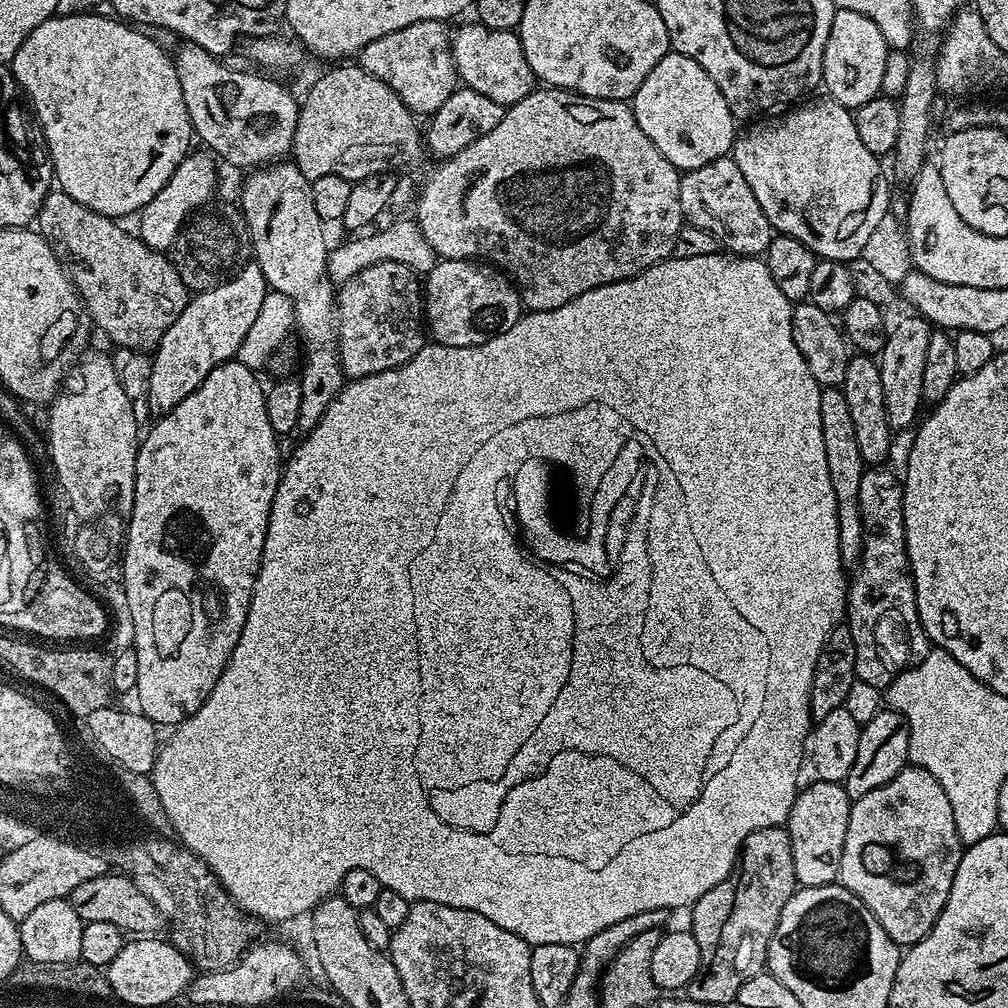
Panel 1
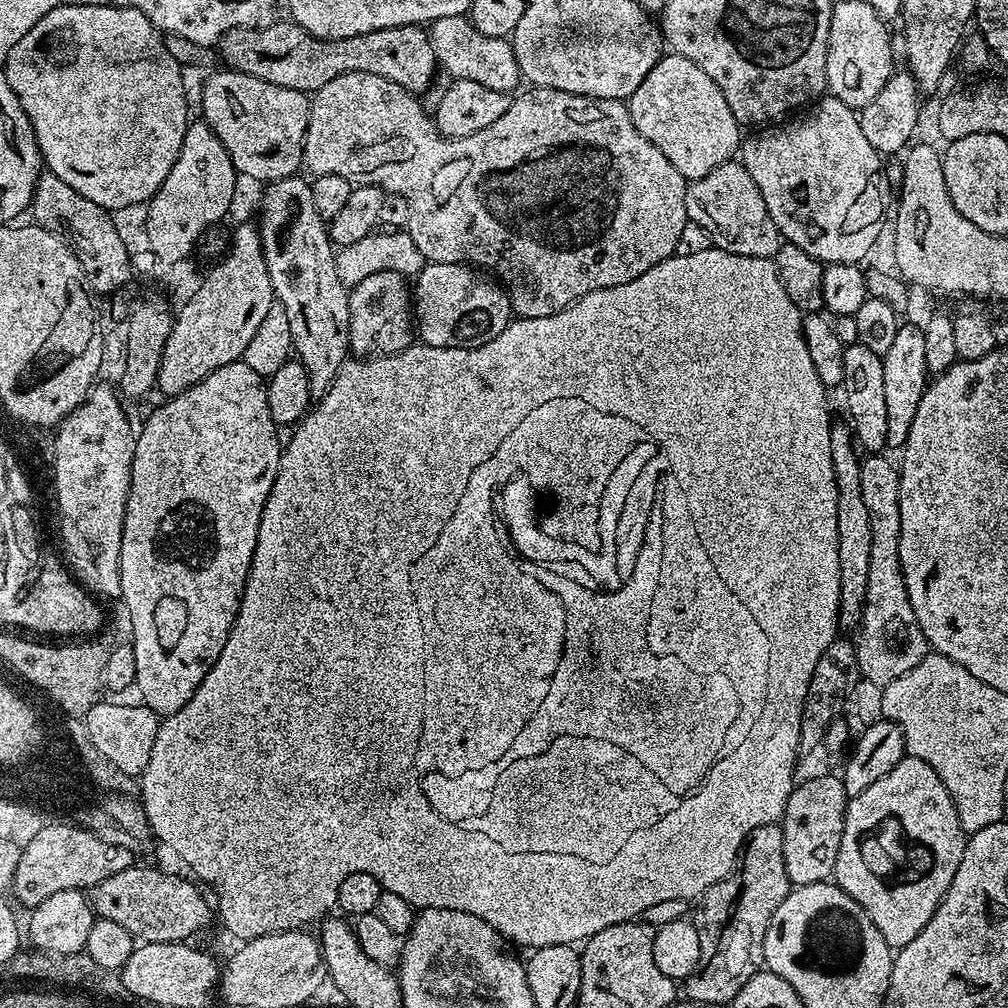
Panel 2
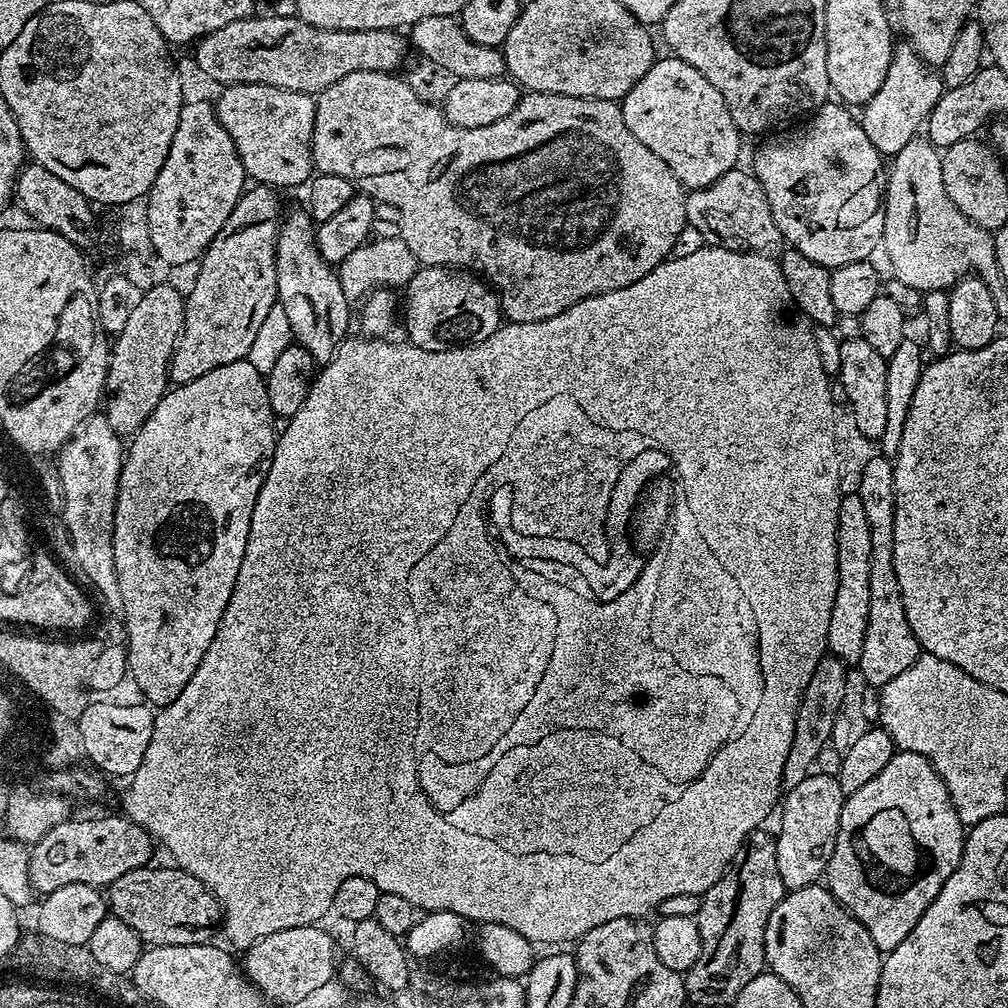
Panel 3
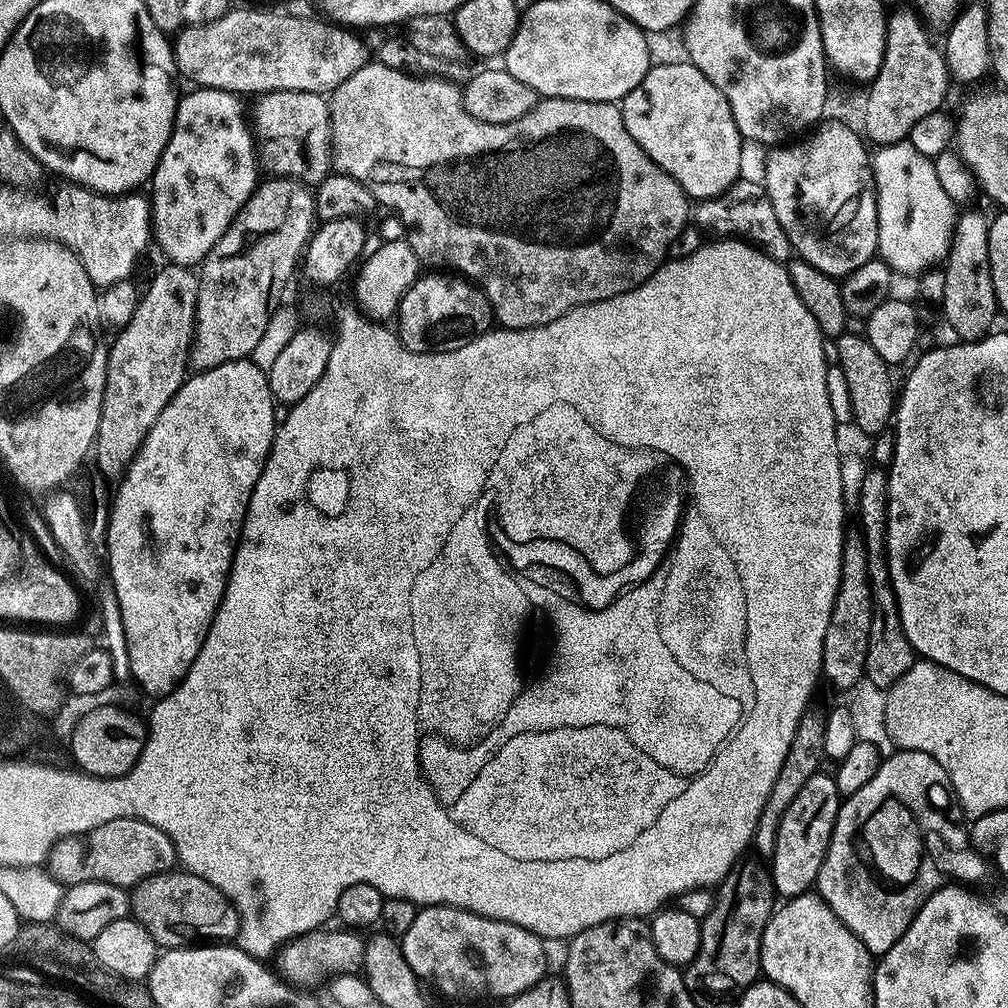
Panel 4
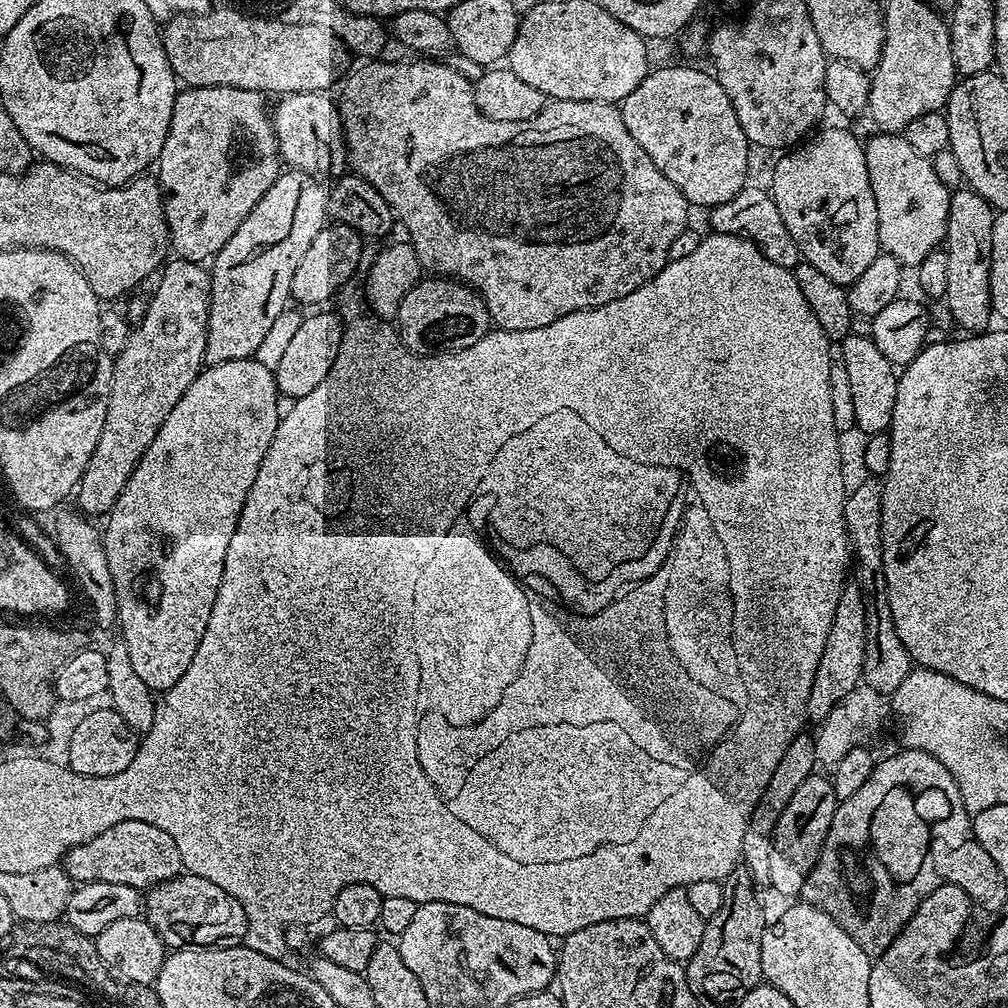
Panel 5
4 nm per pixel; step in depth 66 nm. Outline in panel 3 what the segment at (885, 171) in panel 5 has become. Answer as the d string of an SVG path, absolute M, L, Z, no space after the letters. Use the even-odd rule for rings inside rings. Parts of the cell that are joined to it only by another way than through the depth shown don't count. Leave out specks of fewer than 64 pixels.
M917 138L906 142L897 156L891 157L886 172L886 187L882 207L884 210L884 235L882 243L890 256L893 277L912 286L921 293L930 290L948 290L953 284L969 274L975 274L989 284L1001 283L1000 267L996 261L996 241L993 233L973 224L957 206L951 202L942 184L943 158L938 149L927 138Z

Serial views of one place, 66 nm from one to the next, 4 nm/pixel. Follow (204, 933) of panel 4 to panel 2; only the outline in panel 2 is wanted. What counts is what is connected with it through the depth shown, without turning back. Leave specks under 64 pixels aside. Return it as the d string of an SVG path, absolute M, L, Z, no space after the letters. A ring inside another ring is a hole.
M133 866L118 870L118 874L110 874L110 878L102 878L102 882L90 889L87 897L99 919L118 922L118 926L126 929L137 941L178 944L191 941L191 936L202 931L211 922L212 916L214 920L214 908L212 912L207 898L199 892L201 889L191 879L188 880L172 872Z

